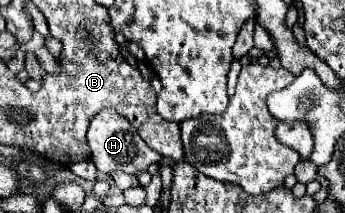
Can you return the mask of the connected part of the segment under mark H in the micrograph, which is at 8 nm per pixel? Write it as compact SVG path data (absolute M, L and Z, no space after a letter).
M103 109L93 117L87 131L87 141L91 147L91 159L97 167L97 173L101 175L111 175L115 171L123 171L127 175L139 175L151 163L159 163L163 159L157 151L147 147L147 143L137 135L135 127L131 127L131 123L113 109Z

